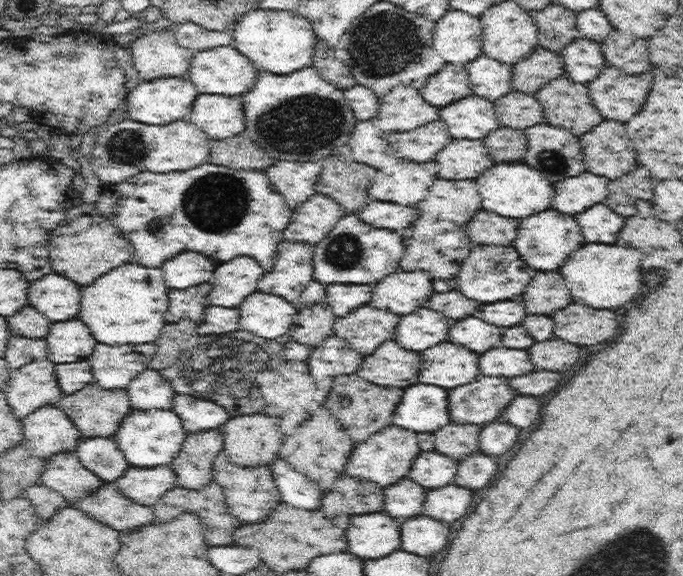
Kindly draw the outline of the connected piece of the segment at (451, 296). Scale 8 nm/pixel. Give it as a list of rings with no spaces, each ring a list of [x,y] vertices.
[[[459,288],[448,292],[434,292],[428,306],[441,312],[444,316],[456,320],[462,320],[468,316],[481,318],[483,303],[466,298]]]

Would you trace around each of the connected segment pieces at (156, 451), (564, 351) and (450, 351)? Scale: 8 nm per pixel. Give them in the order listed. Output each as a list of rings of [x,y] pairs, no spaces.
[[[150,409],[132,410],[114,438],[118,441],[124,456],[130,460],[132,467],[154,468],[170,466],[172,460],[180,454],[187,436],[188,432],[182,424],[182,417],[174,410]]]
[[[555,338],[545,342],[536,341],[529,355],[536,371],[566,372],[578,362],[580,348]]]
[[[446,342],[422,352],[419,382],[451,390],[470,384],[481,376],[480,354],[470,348]]]

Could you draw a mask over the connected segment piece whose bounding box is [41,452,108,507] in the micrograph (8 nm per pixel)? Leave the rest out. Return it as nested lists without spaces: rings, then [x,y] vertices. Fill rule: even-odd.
[[[62,452],[48,460],[41,476],[43,484],[66,501],[68,507],[76,507],[88,496],[107,486],[108,482],[88,470],[74,452]]]

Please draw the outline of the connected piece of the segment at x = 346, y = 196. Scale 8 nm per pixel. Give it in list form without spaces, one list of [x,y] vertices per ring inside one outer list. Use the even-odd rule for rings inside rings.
[[[341,146],[325,159],[316,192],[336,201],[344,214],[357,215],[370,203],[370,186],[376,172],[371,166],[352,162],[351,148]]]

